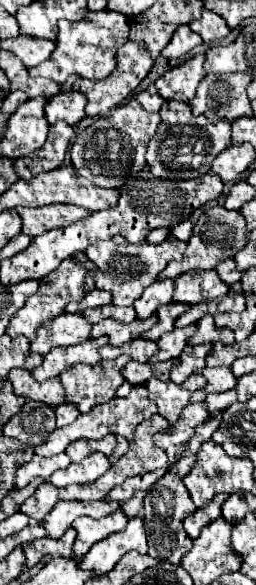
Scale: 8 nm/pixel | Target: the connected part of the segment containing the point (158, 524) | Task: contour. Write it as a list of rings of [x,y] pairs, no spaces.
[[[217,413],[217,419],[211,419],[211,421],[201,423],[201,425],[195,429],[193,437],[187,441],[187,451],[181,455],[181,459],[177,459],[177,461],[169,467],[169,471],[167,471],[163,477],[159,477],[159,479],[147,489],[147,493],[145,493],[145,499],[143,499],[143,511],[145,511],[143,521],[145,521],[147,543],[149,543],[149,555],[151,555],[153,559],[159,559],[159,561],[163,561],[163,563],[167,561],[167,563],[171,563],[171,565],[179,565],[179,561],[183,559],[183,555],[185,555],[185,553],[189,551],[189,547],[193,545],[193,541],[185,535],[183,519],[185,519],[189,513],[193,513],[197,507],[195,507],[195,503],[189,499],[189,493],[185,491],[185,485],[181,483],[181,479],[183,479],[183,475],[189,473],[189,467],[193,465],[193,459],[195,459],[201,443],[205,443],[205,441],[211,439],[211,435],[213,435],[213,431],[219,427],[219,423],[221,423],[221,413]]]

